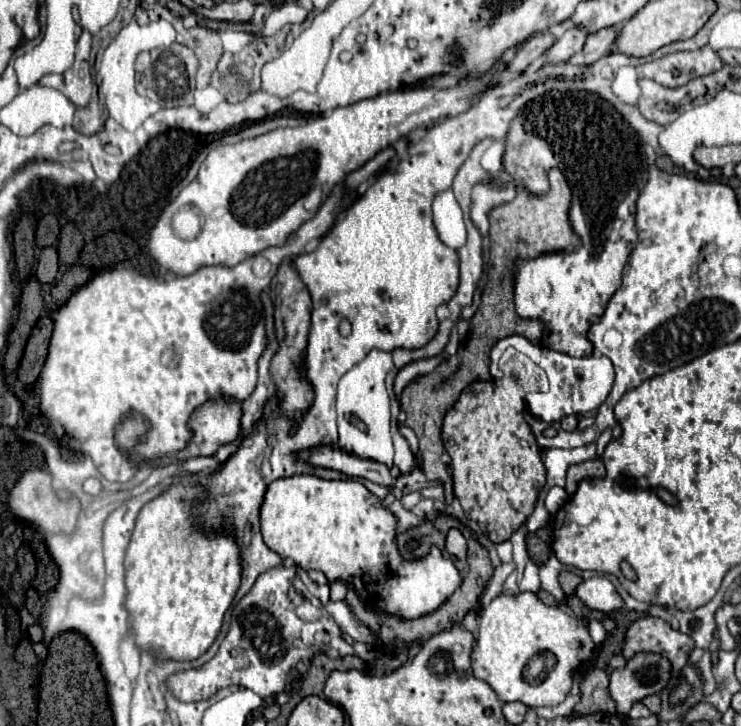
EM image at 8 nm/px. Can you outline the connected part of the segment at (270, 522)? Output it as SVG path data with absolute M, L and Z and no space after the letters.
M291 476L273 480L267 486L259 510L263 540L279 556L291 556L293 562L303 570L321 570L329 580L345 580L353 584L363 602L369 606L375 602L375 606L383 612L397 614L401 618L419 618L437 610L437 606L441 606L461 586L461 576L455 564L451 558L445 558L437 546L431 548L429 556L415 562L405 562L397 552L393 514L385 508L373 508L375 502L379 502L379 498L375 498L357 480L321 480L317 476Z

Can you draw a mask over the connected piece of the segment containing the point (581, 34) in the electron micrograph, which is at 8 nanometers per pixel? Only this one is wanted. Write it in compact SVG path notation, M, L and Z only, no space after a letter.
M570 19L557 24L550 32L555 38L555 44L545 52L547 64L557 64L557 62L569 60L573 54L581 52L581 48L585 46L585 40L589 36L587 28L574 26Z

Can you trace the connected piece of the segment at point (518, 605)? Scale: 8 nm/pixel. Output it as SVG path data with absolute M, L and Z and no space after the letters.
M535 592L501 594L497 596L479 616L479 634L471 654L473 674L485 680L501 702L523 702L529 708L535 706L557 706L567 696L573 676L581 670L585 662L595 656L595 644L587 628L567 612L557 606L543 604Z

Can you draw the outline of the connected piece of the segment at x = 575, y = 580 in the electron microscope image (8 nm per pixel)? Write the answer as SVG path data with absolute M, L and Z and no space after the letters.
M561 572L559 580L561 580L565 596L575 596L575 590L577 590L577 584L581 584L581 578L575 576L573 572Z

